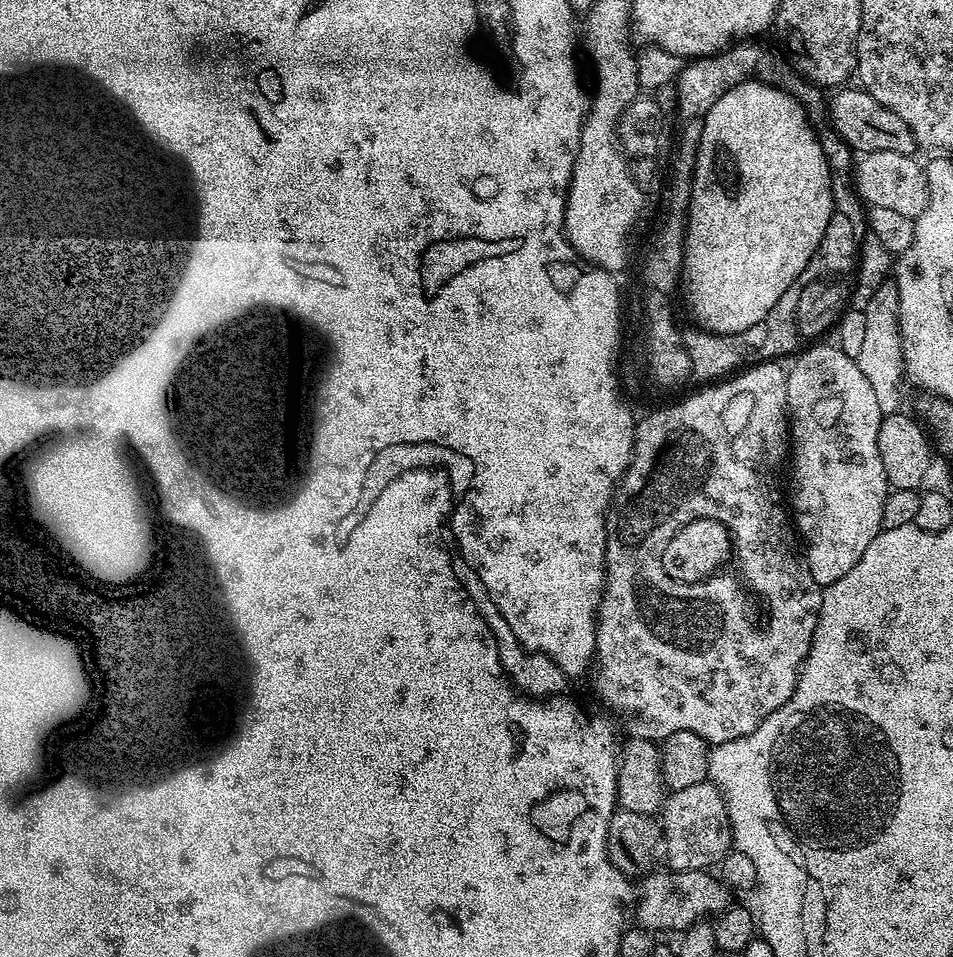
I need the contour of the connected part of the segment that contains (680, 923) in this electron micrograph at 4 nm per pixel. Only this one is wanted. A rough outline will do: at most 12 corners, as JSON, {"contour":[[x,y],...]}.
{"contour":[[653,871],[639,881],[635,923],[683,934],[728,911],[711,871]]}

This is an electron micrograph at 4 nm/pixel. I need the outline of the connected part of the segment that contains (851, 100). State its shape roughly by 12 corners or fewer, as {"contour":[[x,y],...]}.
{"contour":[[841,87],[826,120],[853,153],[917,151],[894,110],[863,87]]}

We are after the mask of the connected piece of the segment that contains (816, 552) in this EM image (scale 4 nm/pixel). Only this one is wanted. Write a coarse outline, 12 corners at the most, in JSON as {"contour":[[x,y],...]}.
{"contour":[[820,343],[786,372],[790,512],[810,574],[845,576],[890,485],[878,390]]}

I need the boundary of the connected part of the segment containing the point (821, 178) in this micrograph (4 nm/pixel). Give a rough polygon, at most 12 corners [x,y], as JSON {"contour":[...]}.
{"contour":[[760,80],[702,117],[682,285],[758,326],[819,248],[833,173]]}

